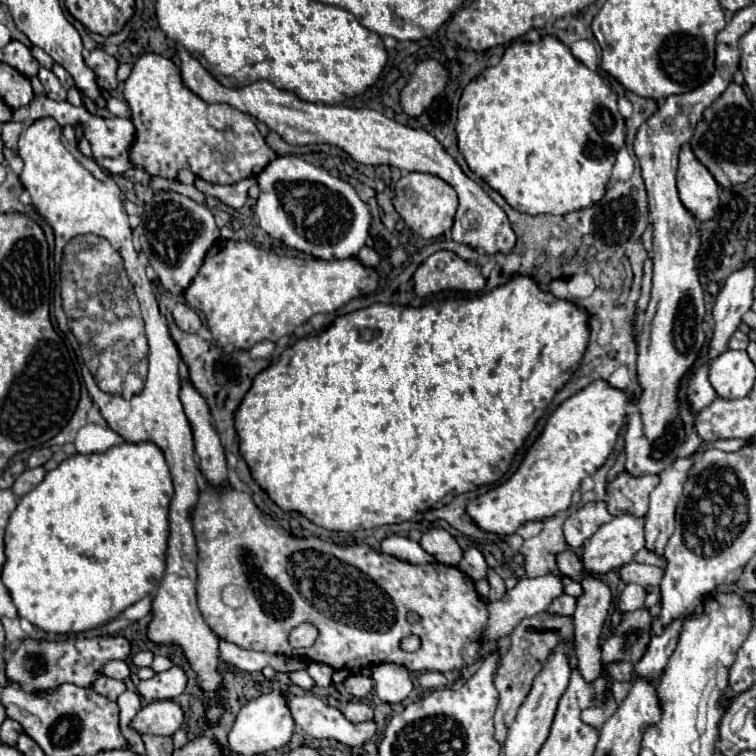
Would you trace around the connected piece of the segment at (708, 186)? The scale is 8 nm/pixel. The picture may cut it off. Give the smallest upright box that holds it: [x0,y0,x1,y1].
[677,144,719,222]

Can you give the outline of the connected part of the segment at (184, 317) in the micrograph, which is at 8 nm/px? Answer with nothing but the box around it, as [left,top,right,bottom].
[173,304,201,332]

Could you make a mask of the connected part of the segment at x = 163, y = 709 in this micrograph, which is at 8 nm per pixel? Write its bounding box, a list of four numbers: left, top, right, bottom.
[129,700,183,736]

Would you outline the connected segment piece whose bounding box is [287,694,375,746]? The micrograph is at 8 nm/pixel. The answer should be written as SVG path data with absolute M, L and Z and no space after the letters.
M313 694L287 698L287 704L295 724L313 738L335 738L347 746L361 746L375 736L375 722L353 724L337 708L331 708Z

